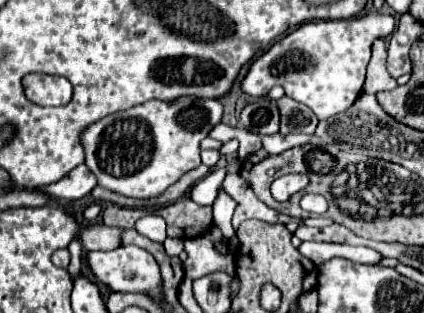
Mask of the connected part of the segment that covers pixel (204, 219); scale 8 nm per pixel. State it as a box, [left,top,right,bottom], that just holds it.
[156,197,212,239]

